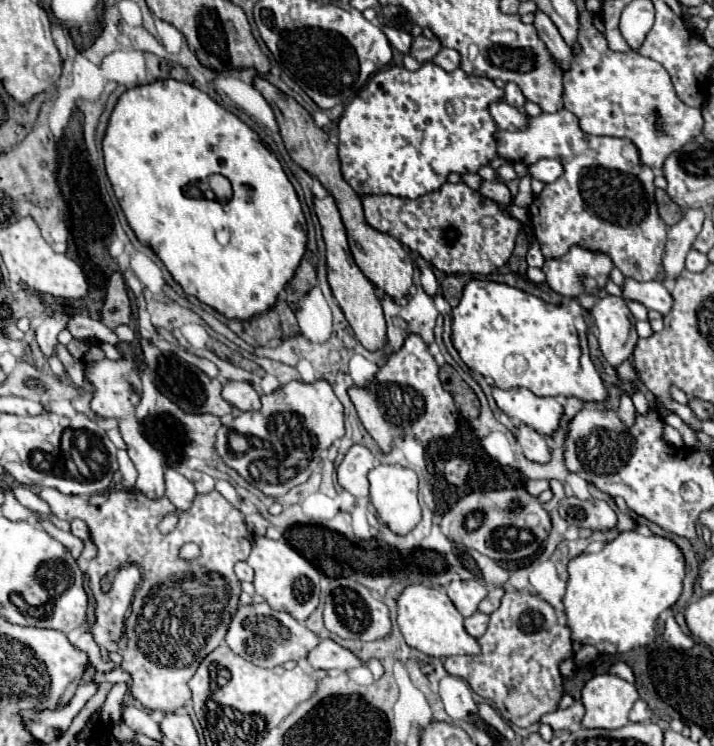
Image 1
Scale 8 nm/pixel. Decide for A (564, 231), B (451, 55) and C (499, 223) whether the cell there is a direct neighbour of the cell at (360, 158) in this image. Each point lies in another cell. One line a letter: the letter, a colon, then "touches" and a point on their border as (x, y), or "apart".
A: touches (496, 141)
B: touches (443, 68)
C: touches (402, 196)

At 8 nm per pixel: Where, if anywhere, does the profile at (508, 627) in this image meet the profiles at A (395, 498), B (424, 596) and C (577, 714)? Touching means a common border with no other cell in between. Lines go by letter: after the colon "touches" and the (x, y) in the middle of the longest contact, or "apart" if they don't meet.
A: apart
B: touches (467, 654)
C: touches (546, 713)

